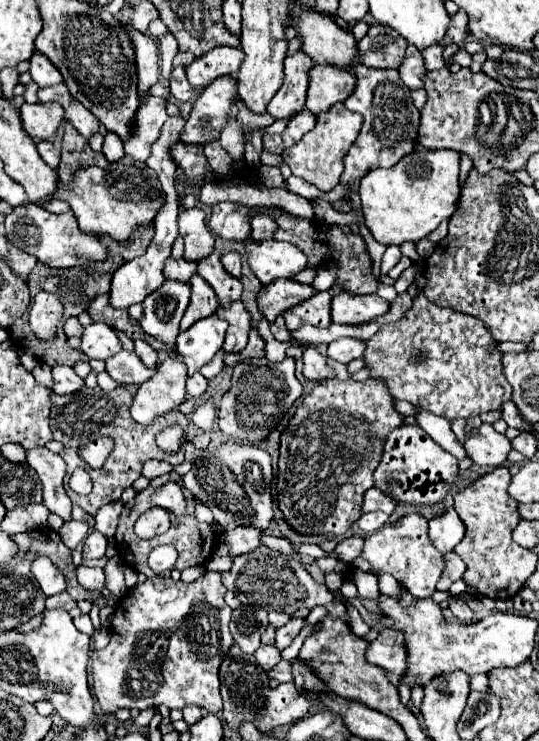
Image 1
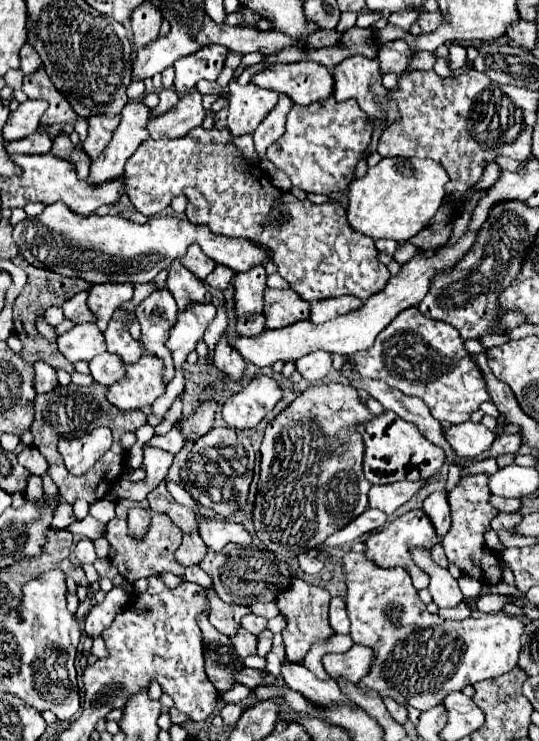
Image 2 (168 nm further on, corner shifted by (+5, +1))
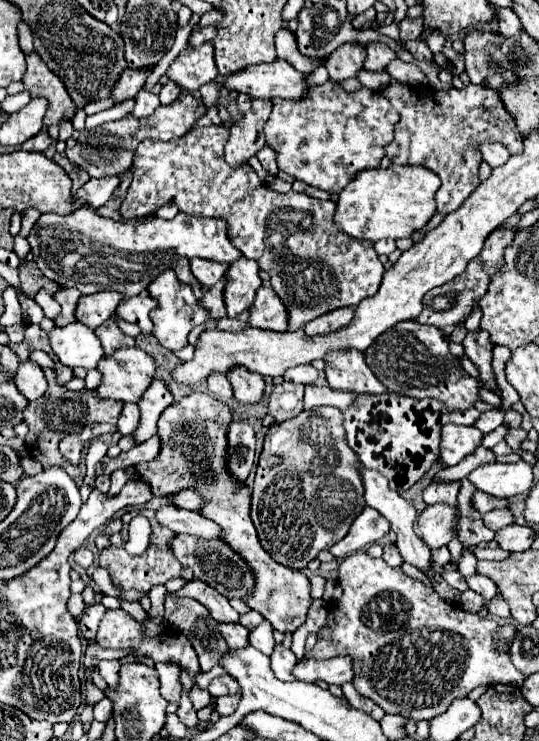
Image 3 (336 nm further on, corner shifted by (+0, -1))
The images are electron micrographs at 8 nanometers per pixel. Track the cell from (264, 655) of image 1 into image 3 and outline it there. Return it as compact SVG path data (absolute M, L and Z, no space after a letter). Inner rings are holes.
M220 624L220 634L228 642L230 648L246 648L248 646L248 634L250 630L242 624Z

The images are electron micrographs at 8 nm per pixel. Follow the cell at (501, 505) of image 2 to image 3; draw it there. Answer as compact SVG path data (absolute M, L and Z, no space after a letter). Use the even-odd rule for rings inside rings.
M476 490L474 496L472 496L472 506L476 506L476 510L478 510L480 514L484 514L484 512L488 512L488 510L506 508L508 502L506 502L506 500L500 500L500 498L494 498L494 496L490 496L490 494L484 494L484 492L480 492L480 490Z

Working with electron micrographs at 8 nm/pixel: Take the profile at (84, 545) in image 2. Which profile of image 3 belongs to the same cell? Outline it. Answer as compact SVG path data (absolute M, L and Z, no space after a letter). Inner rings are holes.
M78 548L78 550L74 552L74 560L76 560L76 564L80 564L82 568L88 568L88 566L94 562L94 554L92 554L90 548Z

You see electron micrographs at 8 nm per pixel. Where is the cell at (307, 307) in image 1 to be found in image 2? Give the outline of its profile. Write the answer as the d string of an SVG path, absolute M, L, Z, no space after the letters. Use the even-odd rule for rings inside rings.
M265 288L265 328L285 328L299 320L309 320L311 304L293 290Z

